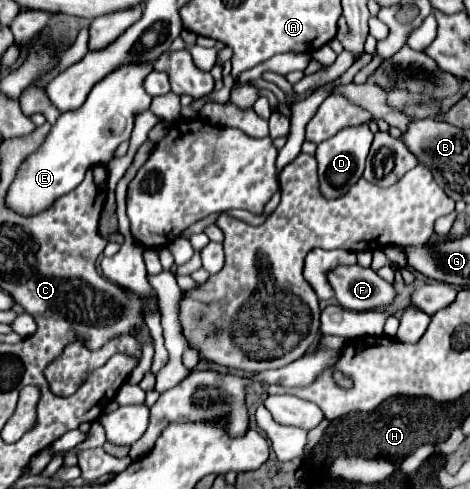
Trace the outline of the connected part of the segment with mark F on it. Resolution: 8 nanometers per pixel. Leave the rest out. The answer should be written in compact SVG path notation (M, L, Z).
M359 265L337 267L329 273L329 283L339 305L351 311L387 309L397 297L389 281L381 279L373 269L363 269Z

